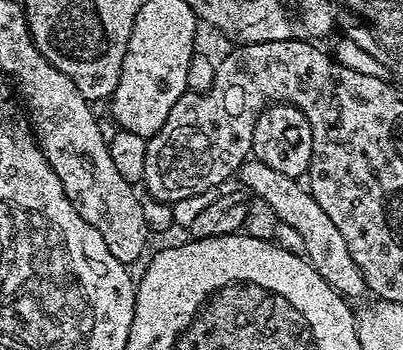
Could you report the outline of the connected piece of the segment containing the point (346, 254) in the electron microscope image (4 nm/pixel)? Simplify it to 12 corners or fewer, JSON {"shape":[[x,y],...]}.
{"shape":[[247,159],[236,177],[296,227],[310,265],[347,299],[367,292],[340,227],[301,180]]}

